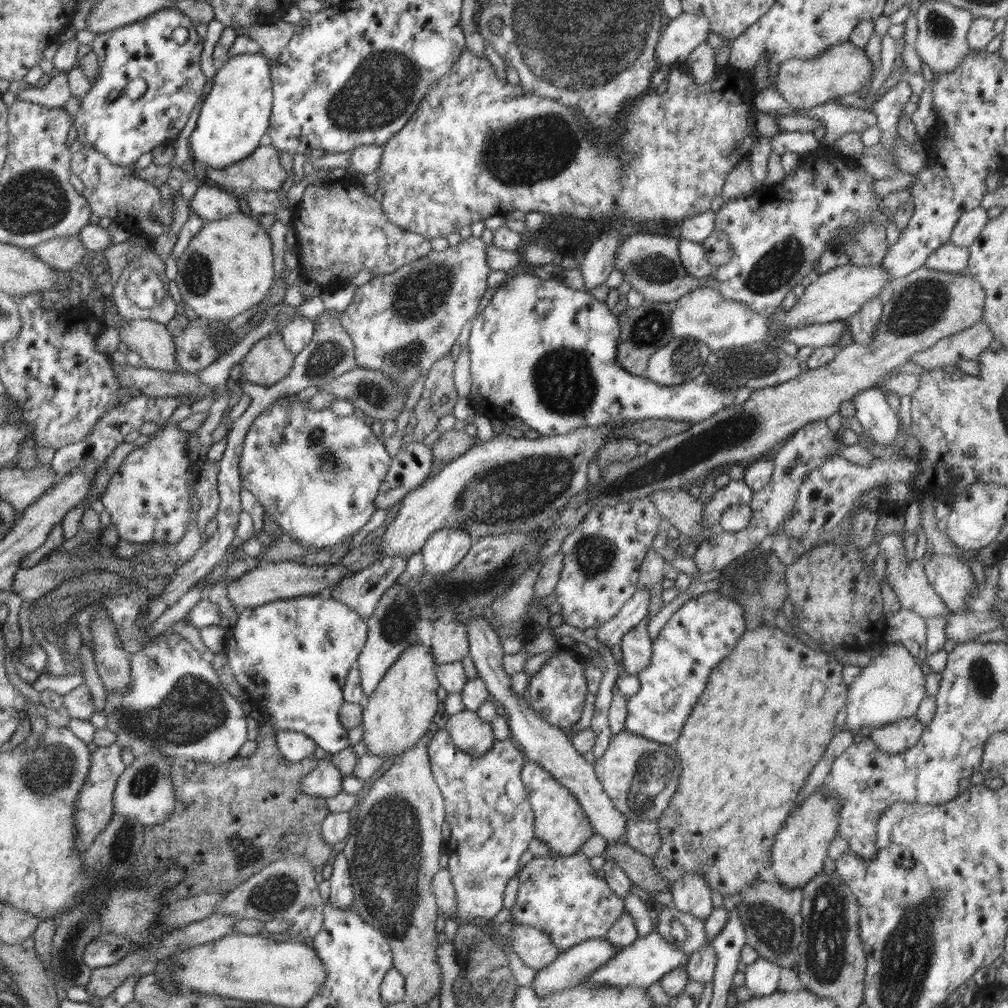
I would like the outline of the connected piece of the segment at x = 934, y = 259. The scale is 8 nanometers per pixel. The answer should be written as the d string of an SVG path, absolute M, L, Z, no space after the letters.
M946 243L928 256L923 267L950 274L966 274L970 252L968 247Z

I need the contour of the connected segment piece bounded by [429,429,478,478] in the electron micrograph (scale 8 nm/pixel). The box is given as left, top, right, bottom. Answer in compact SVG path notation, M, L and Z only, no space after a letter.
M452 429L444 434L442 433L441 437L431 447L433 461L431 462L432 470L429 478L439 474L442 471L443 464L464 454L477 440L476 436L469 436L465 431Z

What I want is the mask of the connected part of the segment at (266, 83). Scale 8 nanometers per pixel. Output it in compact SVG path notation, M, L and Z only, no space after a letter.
M239 54L230 56L228 61L216 71L210 93L202 104L196 127L191 133L189 146L194 151L193 159L202 169L212 167L223 169L234 165L250 156L266 134L270 126L273 105L272 79L269 69L270 61L262 54Z

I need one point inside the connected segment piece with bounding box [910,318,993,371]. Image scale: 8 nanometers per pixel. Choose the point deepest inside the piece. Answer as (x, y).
(968, 344)

